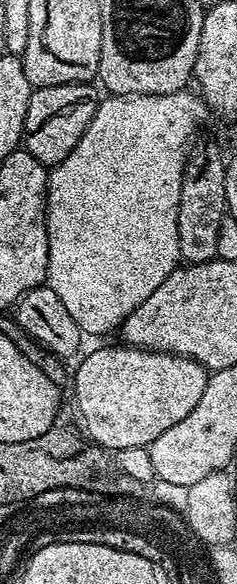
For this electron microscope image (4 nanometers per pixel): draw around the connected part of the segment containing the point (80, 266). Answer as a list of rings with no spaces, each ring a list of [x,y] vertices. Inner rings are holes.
[[[183,89],[174,94],[115,94],[105,96],[97,103],[97,111],[87,124],[87,132],[75,144],[71,156],[63,160],[58,166],[49,170],[49,191],[45,194],[45,223],[47,224],[47,240],[49,241],[49,272],[47,285],[63,300],[67,312],[71,312],[75,324],[86,334],[109,334],[118,329],[122,322],[167,280],[170,269],[178,265],[181,253],[179,252],[179,236],[177,235],[177,209],[179,208],[179,188],[185,171],[185,156],[187,147],[194,137],[193,126],[201,122],[201,117],[207,114],[207,106],[196,93],[189,94]]]

